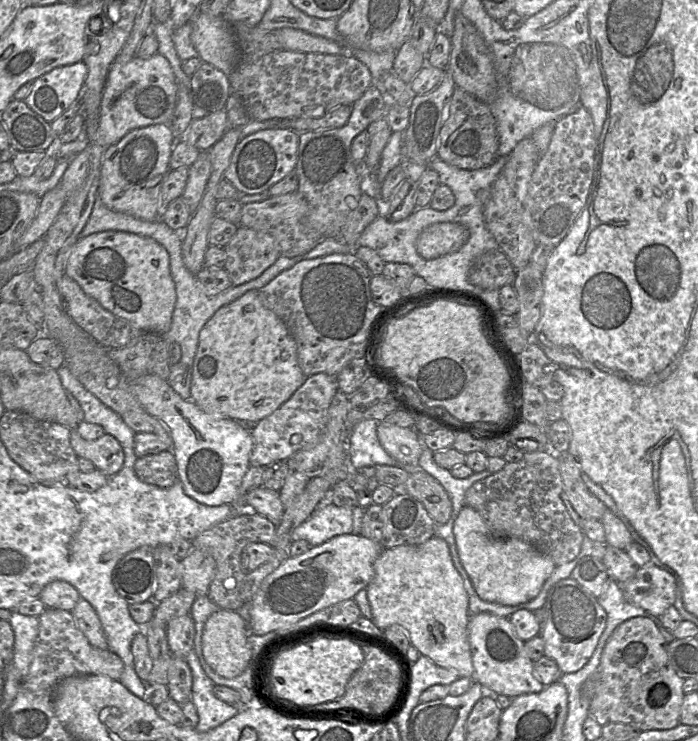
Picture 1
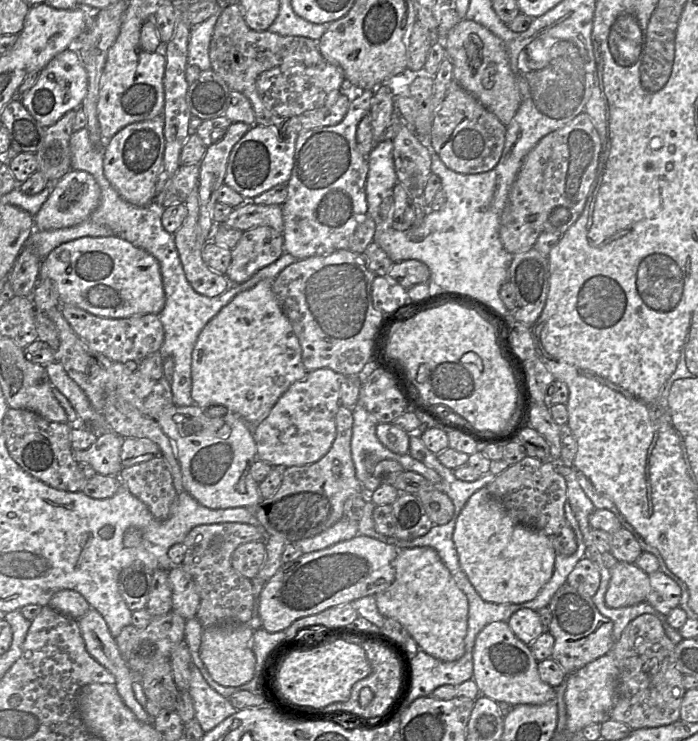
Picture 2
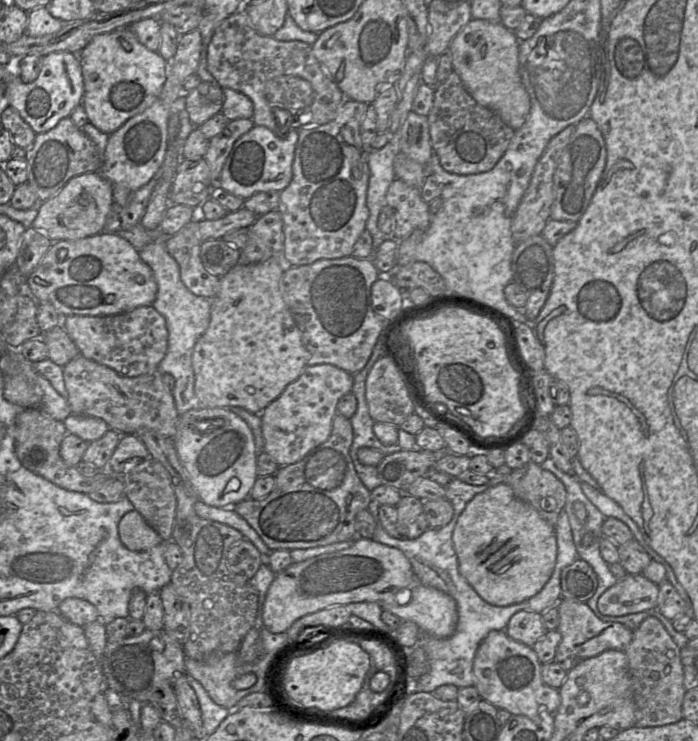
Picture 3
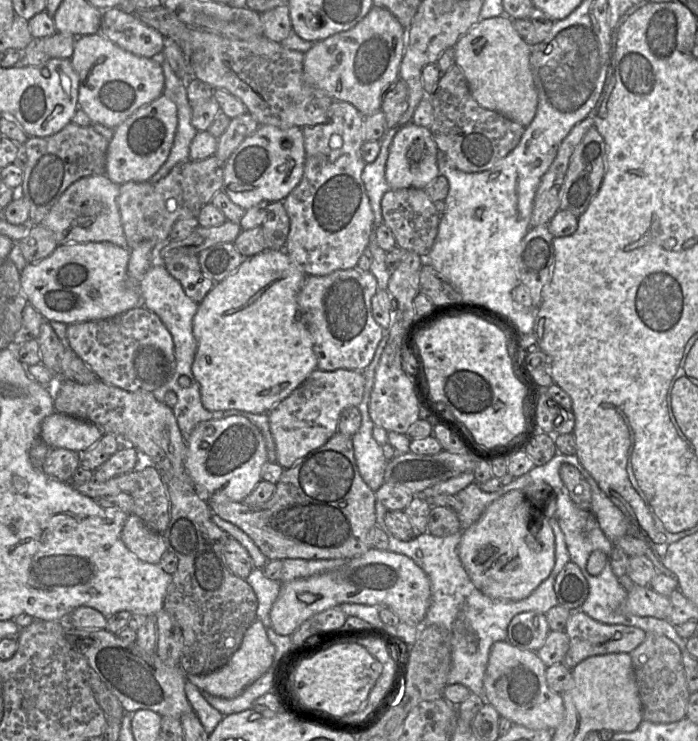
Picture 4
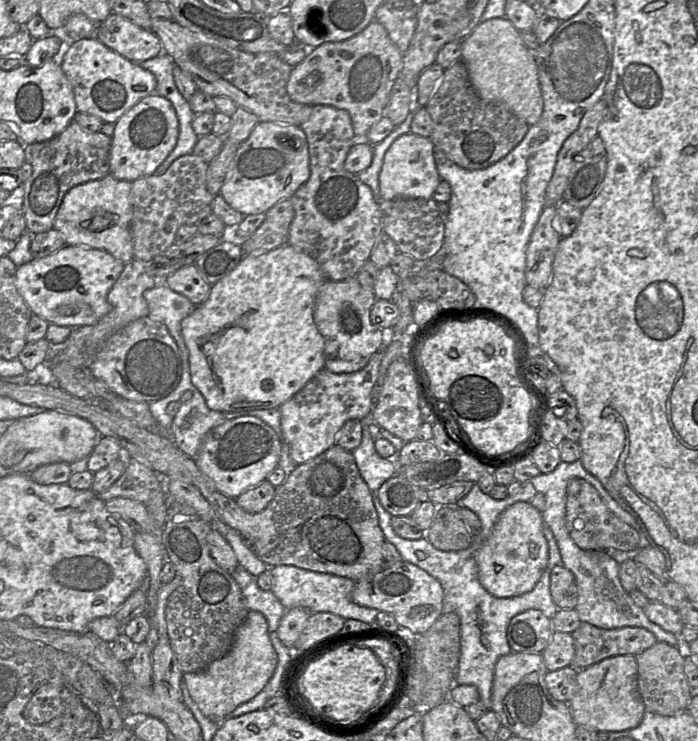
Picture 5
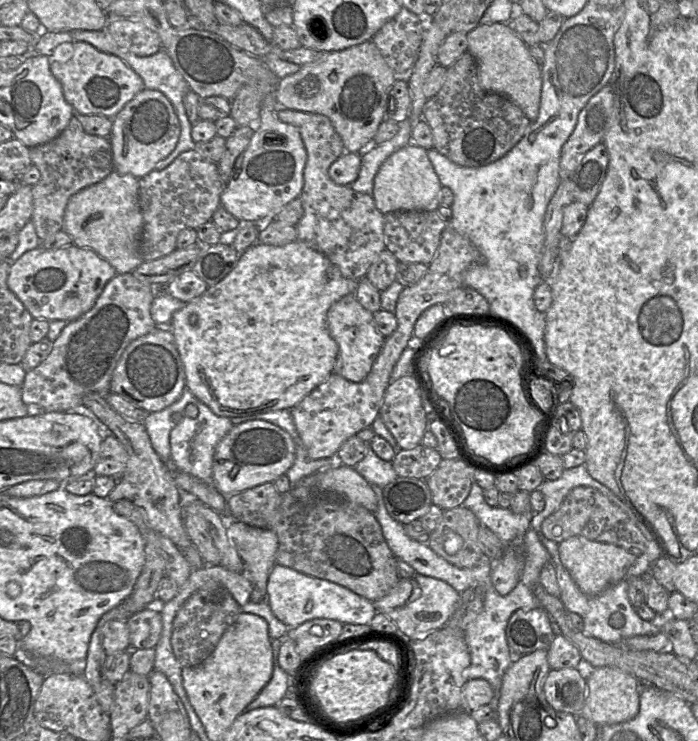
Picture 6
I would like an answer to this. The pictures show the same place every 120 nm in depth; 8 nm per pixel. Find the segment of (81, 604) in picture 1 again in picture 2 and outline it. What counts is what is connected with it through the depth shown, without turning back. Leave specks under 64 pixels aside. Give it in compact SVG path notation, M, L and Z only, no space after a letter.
M90 608L84 616L76 620L78 620L87 652L113 674L115 686L124 704L140 721L153 724L154 718L149 716L135 698L132 689L135 677L102 615L94 608Z

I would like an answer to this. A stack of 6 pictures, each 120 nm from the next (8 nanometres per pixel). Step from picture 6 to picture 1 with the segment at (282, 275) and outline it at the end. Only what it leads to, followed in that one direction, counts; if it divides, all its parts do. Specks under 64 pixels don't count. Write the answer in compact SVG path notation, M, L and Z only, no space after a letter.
M249 290L235 301L220 307L199 333L194 357L190 393L205 413L220 413L245 426L253 426L272 414L304 383L297 356L297 345L284 322L266 308L259 290Z

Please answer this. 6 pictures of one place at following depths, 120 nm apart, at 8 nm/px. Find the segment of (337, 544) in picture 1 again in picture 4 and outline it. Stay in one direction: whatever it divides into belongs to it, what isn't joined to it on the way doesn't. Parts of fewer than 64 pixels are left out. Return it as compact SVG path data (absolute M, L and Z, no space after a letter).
M370 548L366 553L347 559L337 569L307 578L282 583L270 610L272 629L291 636L313 615L343 603L387 607L408 625L421 627L430 606L431 588L426 573L408 556Z

